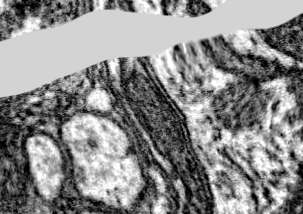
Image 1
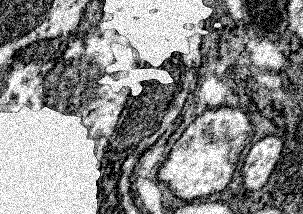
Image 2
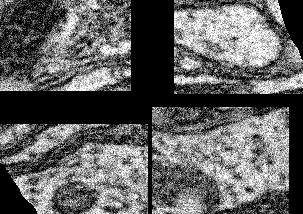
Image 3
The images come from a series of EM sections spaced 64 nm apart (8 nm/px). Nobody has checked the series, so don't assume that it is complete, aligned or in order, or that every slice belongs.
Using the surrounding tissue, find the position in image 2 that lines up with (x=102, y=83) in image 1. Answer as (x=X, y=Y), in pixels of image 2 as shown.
(x=208, y=64)

